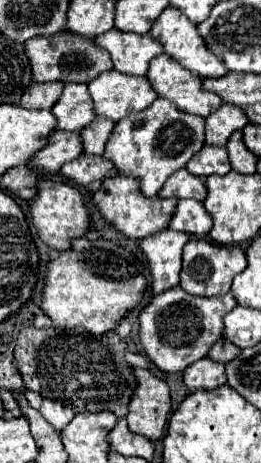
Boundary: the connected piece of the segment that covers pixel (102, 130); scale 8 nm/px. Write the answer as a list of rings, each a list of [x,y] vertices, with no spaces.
[[[95,118],[85,130],[81,130],[83,138],[83,154],[103,154],[105,144],[113,132],[117,122],[109,118]]]

